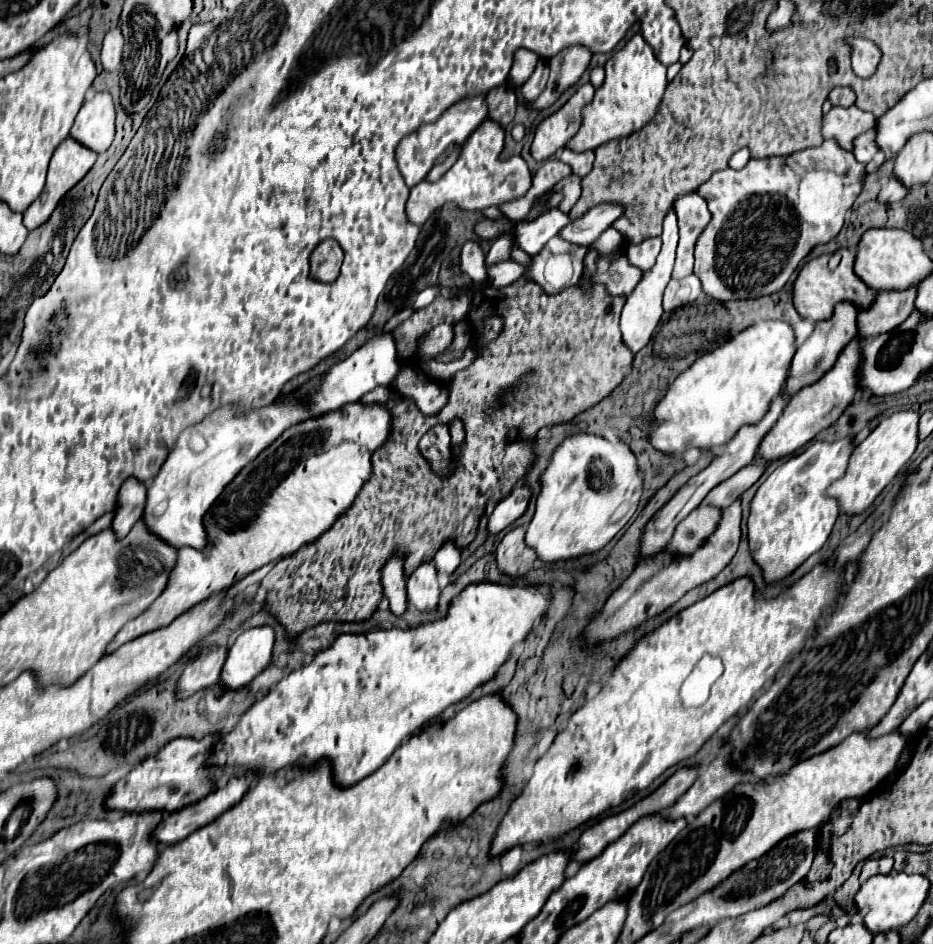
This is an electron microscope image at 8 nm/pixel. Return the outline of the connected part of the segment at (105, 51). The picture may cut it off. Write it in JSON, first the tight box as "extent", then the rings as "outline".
{"extent":[102,26,124,72],"outline":[[[116,26],[116,28],[110,28],[106,38],[104,38],[104,44],[102,44],[102,64],[108,72],[120,68],[122,64],[122,54],[124,54],[124,36],[122,36],[122,30]]]}

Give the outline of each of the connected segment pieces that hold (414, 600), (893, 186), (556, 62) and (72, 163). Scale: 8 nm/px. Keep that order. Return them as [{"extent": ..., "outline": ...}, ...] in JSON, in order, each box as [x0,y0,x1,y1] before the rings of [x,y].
[{"extent":[408,562,440,608],"outline":[[[422,562],[418,566],[418,570],[414,570],[408,576],[408,602],[418,608],[436,608],[438,604],[438,596],[440,596],[440,588],[438,588],[438,580],[436,580],[436,568],[434,562]]]},{"extent":[878,178,910,202],"outline":[[[896,178],[890,180],[888,188],[882,188],[880,194],[878,194],[878,200],[880,202],[898,202],[898,200],[904,200],[904,196],[910,192],[910,188],[902,186],[902,182],[898,182]]]},{"extent":[530,46,592,110],"outline":[[[570,46],[562,54],[554,56],[554,60],[548,62],[550,64],[548,86],[530,106],[536,110],[542,110],[550,104],[554,104],[568,86],[578,82],[578,78],[590,64],[590,58],[592,58],[592,52],[588,48],[580,48],[580,46]]]},{"extent":[24,136,96,230],"outline":[[[68,136],[68,138],[56,148],[56,152],[54,152],[54,156],[52,156],[52,160],[50,160],[48,180],[46,180],[46,186],[44,186],[42,194],[40,194],[38,200],[34,200],[34,204],[30,204],[30,208],[24,212],[24,226],[26,226],[28,230],[34,230],[34,228],[38,228],[40,224],[44,224],[44,222],[50,218],[50,214],[54,212],[54,208],[56,208],[56,204],[60,202],[60,198],[62,198],[76,182],[80,182],[80,180],[86,176],[86,172],[92,168],[94,162],[96,162],[96,152],[90,152],[88,148],[82,148],[82,144],[78,144],[74,138]]]}]

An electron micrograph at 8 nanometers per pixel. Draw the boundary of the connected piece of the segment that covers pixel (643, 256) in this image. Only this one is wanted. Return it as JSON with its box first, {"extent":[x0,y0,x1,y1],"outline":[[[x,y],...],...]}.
{"extent":[626,236,662,270],"outline":[[[652,236],[650,240],[644,240],[642,244],[628,244],[626,256],[630,264],[638,266],[640,270],[650,270],[654,266],[654,260],[658,258],[660,248],[662,248],[660,236]]]}

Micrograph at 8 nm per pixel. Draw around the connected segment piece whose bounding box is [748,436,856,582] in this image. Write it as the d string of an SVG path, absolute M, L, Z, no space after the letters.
M844 436L834 442L816 440L802 454L780 464L756 490L750 502L748 538L750 552L764 570L766 582L776 582L792 574L828 540L838 518L838 502L834 502L832 496L826 496L826 488L846 472L854 448L854 436Z

